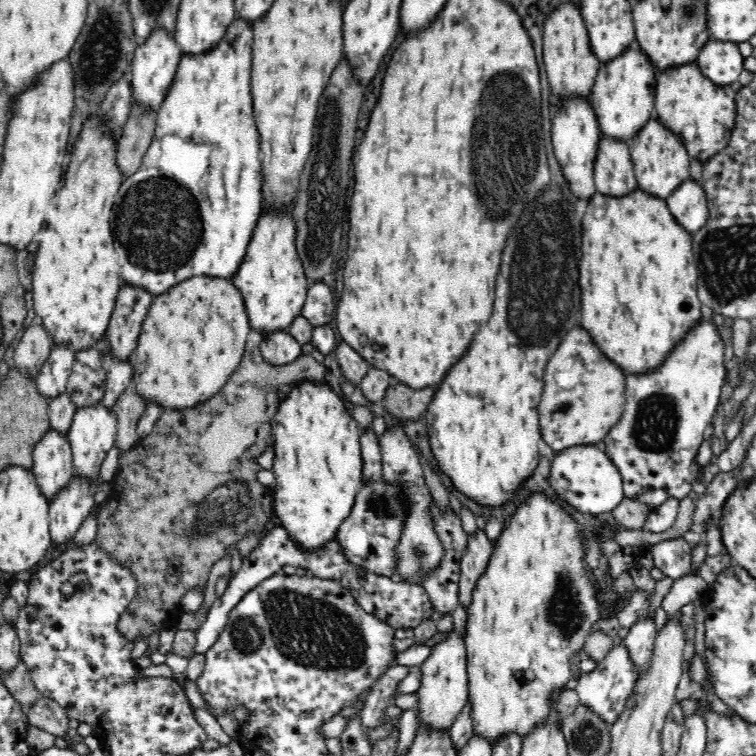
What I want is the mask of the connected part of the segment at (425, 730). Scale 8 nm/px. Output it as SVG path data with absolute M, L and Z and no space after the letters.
M451 630L447 639L436 644L430 660L426 660L422 668L422 686L416 690L419 700L416 713L418 736L440 737L450 735L456 718L462 714L468 697L467 659L463 639Z

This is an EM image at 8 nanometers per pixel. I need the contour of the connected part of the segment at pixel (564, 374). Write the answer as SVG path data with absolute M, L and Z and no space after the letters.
M574 328L574 332L562 340L545 372L542 402L538 406L544 442L556 452L584 444L601 446L610 428L624 412L626 382L622 372L608 360L602 360L594 342L580 328Z

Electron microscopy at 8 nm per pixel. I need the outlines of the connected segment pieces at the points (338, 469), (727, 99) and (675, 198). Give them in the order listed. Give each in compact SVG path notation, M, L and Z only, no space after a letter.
M304 383L288 391L273 424L274 458L272 471L276 478L273 485L275 523L286 531L295 550L303 558L318 558L329 550L337 539L338 531L353 511L358 491L363 486L363 457L361 429L331 388L320 384Z
M690 63L685 64L684 67L680 67L679 69L666 71L656 76L654 97L654 118L663 127L666 127L666 130L670 131L670 134L674 135L674 138L678 139L678 142L682 143L682 148L686 151L688 157L690 157L690 162L696 160L704 168L705 164L714 155L717 155L729 146L738 116L737 92L730 85L725 87L715 85L700 73L695 63Z
M688 180L684 182L672 197L666 200L667 208L676 223L690 236L696 234L710 221L707 199L700 183Z

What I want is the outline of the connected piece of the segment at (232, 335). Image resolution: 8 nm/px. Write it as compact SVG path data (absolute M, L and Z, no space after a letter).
M206 278L187 280L182 284L182 288L174 288L174 292L169 292L169 294L162 295L160 298L153 299L149 316L142 327L142 332L138 339L135 356L128 362L131 366L133 390L138 393L138 398L142 399L143 406L152 405L152 407L158 407L165 414L184 415L186 411L192 411L194 407L204 406L210 399L213 399L213 396L220 394L226 383L229 382L230 378L237 371L237 368L240 367L250 333L249 319L243 306L242 297L240 297L238 289L231 282L230 284L214 284L214 280Z

